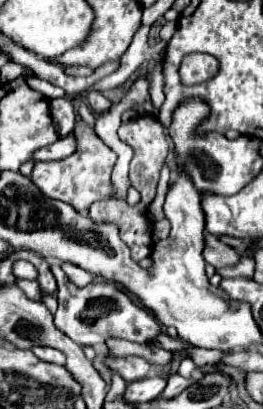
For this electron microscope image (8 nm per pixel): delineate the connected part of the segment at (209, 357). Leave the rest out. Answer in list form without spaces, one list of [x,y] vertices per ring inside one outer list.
[[[190,348],[188,356],[194,358],[196,366],[204,366],[204,364],[214,364],[214,362],[222,362],[222,358],[226,356],[226,352],[218,352],[218,350],[202,350],[202,348]]]

